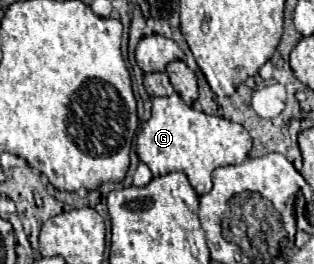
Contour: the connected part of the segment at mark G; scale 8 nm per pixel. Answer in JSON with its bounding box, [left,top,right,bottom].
[138,92,252,196]

